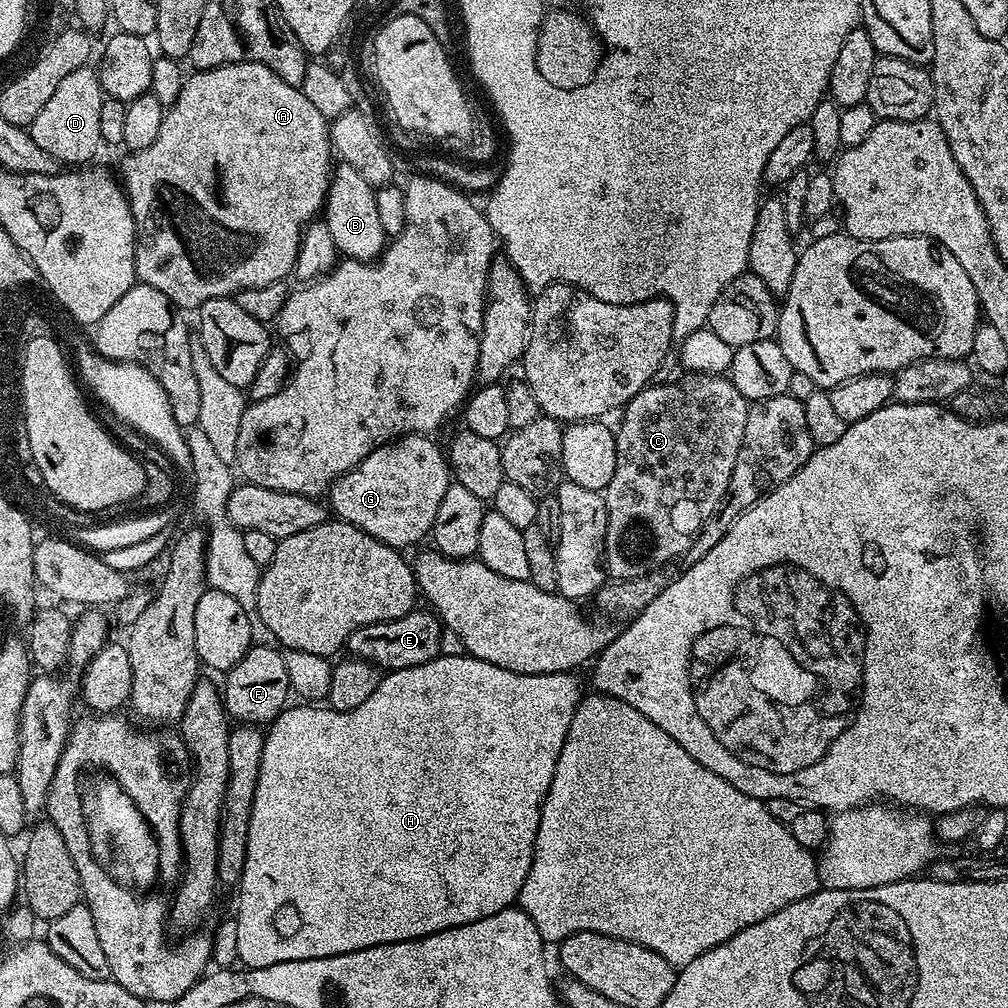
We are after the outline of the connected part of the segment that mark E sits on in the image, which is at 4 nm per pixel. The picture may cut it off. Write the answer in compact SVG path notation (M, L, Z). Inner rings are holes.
M413 610L407 612L402 618L394 618L390 622L378 622L377 624L362 626L358 630L354 630L354 634L350 634L346 645L347 651L353 657L371 661L380 670L422 666L426 662L430 662L440 655L443 629L435 611L420 611Z

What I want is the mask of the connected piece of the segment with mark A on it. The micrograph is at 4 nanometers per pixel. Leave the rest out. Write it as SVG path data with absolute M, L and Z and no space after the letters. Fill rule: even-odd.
M241 62L224 64L220 68L193 71L185 79L182 90L173 104L167 105L158 138L137 152L129 151L124 160L122 187L128 194L128 205L136 227L136 279L139 283L162 290L177 309L199 309L207 300L235 297L237 292L258 286L270 286L270 282L287 281L299 254L300 239L304 228L321 215L328 193L328 181L332 179L334 153L328 133L330 121L307 100L299 88L282 82L274 70L265 64Z

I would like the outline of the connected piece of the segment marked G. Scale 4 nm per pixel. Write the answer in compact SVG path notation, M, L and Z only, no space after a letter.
M412 433L371 452L356 468L339 476L328 489L326 500L331 511L339 519L397 550L405 550L423 537L425 539L431 533L438 505L452 482L447 457L443 449L439 449L431 440L425 433Z

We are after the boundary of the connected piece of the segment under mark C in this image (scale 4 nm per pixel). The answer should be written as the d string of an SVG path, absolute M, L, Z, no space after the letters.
M688 372L681 380L673 384L659 384L653 382L642 389L640 393L629 400L622 409L624 417L620 420L620 428L615 429L616 434L616 465L614 466L614 478L610 478L608 487L604 489L604 505L608 511L608 525L606 526L606 538L604 539L604 562L606 572L612 580L629 580L638 578L671 565L672 559L683 557L684 551L694 542L694 538L702 530L706 518L714 514L719 506L721 498L726 494L726 486L730 486L730 474L734 474L734 462L738 462L738 450L742 446L742 434L746 434L746 414L750 407L750 401L738 394L738 386L734 386L731 379L724 374L711 372Z

